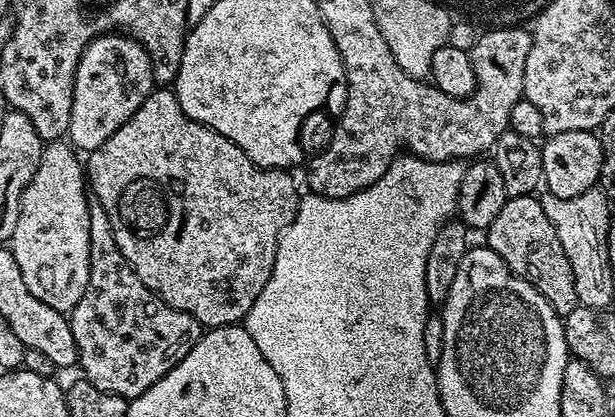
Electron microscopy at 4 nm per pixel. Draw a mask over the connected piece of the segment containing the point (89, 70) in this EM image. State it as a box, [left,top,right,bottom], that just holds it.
[68,33,156,152]

